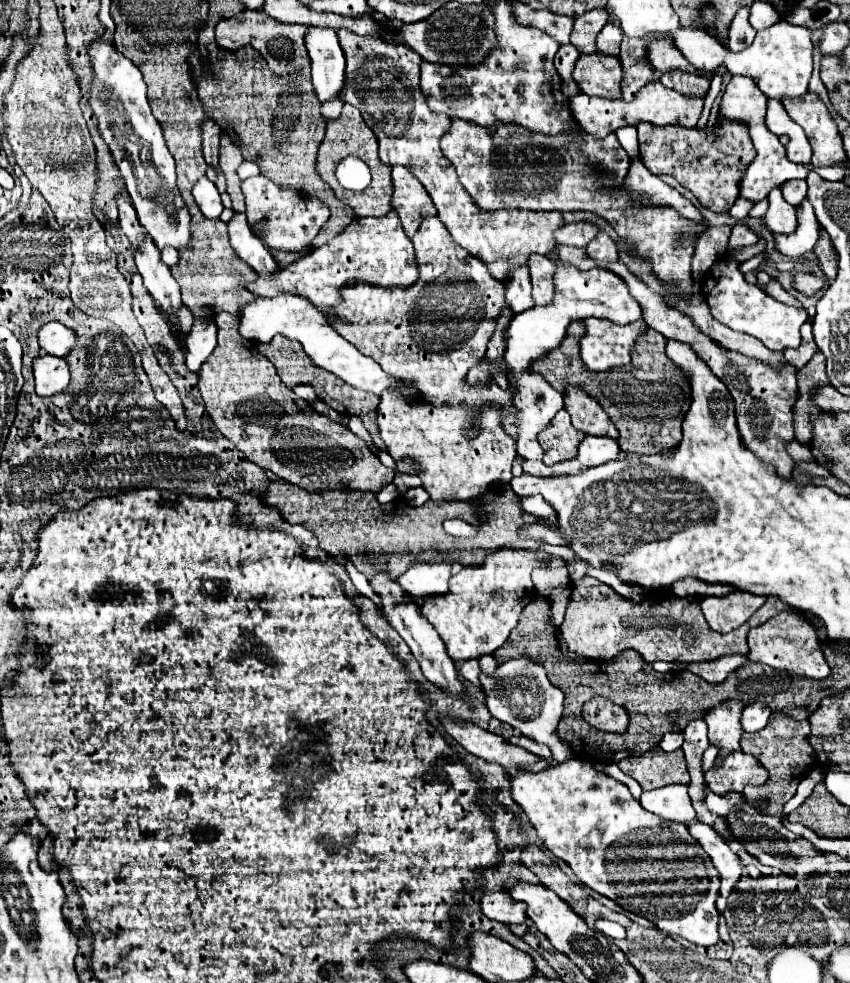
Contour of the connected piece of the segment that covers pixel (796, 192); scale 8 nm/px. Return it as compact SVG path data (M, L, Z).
M791 180L791 182L785 182L781 186L783 198L793 206L797 206L805 198L805 192L807 192L807 182L805 180Z

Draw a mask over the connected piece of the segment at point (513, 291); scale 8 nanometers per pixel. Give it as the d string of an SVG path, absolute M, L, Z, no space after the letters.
M525 266L521 270L515 270L515 274L511 274L511 286L507 286L505 302L513 314L519 314L535 306L531 296L531 278Z

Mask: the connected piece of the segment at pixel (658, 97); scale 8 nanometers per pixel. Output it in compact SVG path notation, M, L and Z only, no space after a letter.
M653 82L653 84L643 86L643 90L639 90L639 94L637 94L637 100L633 100L633 102L623 102L621 98L605 100L605 98L591 98L587 94L579 94L569 100L569 106L571 106L575 120L579 122L579 126L585 132L593 134L595 138L605 138L607 134L615 132L621 126L627 126L627 124L637 126L639 122L651 122L657 126L679 122L681 126L691 128L697 124L697 120L701 116L703 98L685 98L683 94L665 88L661 82Z

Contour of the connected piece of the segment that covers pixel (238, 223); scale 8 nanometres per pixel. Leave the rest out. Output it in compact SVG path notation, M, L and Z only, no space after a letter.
M236 212L227 222L227 226L229 226L229 244L243 262L247 262L257 274L273 274L277 270L277 262L273 260L271 252L263 246L263 242L253 236L244 213Z

